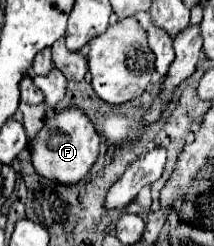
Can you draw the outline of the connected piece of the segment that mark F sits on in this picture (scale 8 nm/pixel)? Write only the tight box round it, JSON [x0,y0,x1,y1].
[32,107,100,183]

